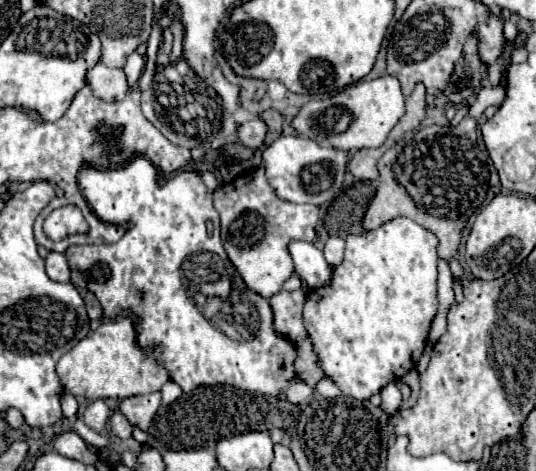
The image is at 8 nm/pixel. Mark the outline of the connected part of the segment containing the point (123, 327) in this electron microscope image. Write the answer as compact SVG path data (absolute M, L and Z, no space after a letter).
M128 316L102 324L96 332L80 340L68 354L60 358L56 372L62 380L64 392L84 396L88 400L112 398L120 402L130 396L158 392L170 380L166 366L158 360L150 360L138 346L136 324Z

